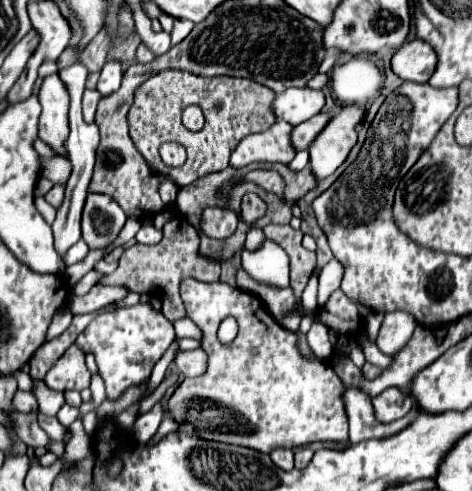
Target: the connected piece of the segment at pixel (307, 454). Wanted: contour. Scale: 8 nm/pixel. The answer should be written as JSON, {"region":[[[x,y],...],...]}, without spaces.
{"region":[[[297,448],[295,450],[295,468],[305,468],[309,464],[309,460],[313,458],[313,450],[311,448]]]}

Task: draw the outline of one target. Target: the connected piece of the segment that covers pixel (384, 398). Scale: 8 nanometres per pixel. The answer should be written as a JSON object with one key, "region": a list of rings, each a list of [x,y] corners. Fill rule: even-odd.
{"region":[[[387,388],[373,398],[373,410],[377,422],[385,422],[385,424],[395,422],[407,416],[411,408],[413,408],[413,398],[401,392],[399,388]]]}

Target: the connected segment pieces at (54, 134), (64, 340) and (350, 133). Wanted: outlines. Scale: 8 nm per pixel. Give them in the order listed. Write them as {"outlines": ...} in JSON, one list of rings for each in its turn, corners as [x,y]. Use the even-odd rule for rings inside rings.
{"outlines":[[[[51,74],[43,80],[41,92],[41,118],[39,118],[39,138],[57,154],[67,158],[65,154],[65,138],[69,136],[69,124],[67,124],[67,110],[69,110],[69,94],[65,90],[65,84],[57,78],[57,74]]],[[[103,310],[93,312],[93,314],[73,316],[71,326],[69,326],[61,336],[57,336],[55,340],[43,344],[43,346],[33,354],[33,358],[29,360],[29,368],[31,368],[29,376],[31,376],[33,380],[43,380],[45,374],[47,374],[47,370],[49,370],[49,368],[59,360],[59,356],[77,340],[77,336],[87,328],[87,324],[89,324],[97,314],[101,314],[101,312],[103,312]]],[[[343,106],[325,130],[311,144],[311,172],[317,180],[333,174],[357,142],[355,126],[361,122],[363,110],[359,106]]]]}

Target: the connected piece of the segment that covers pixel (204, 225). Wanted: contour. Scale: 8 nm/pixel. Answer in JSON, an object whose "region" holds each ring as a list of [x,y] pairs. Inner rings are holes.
{"region":[[[207,208],[201,218],[201,230],[211,238],[229,238],[237,228],[239,216],[231,208]]]}

